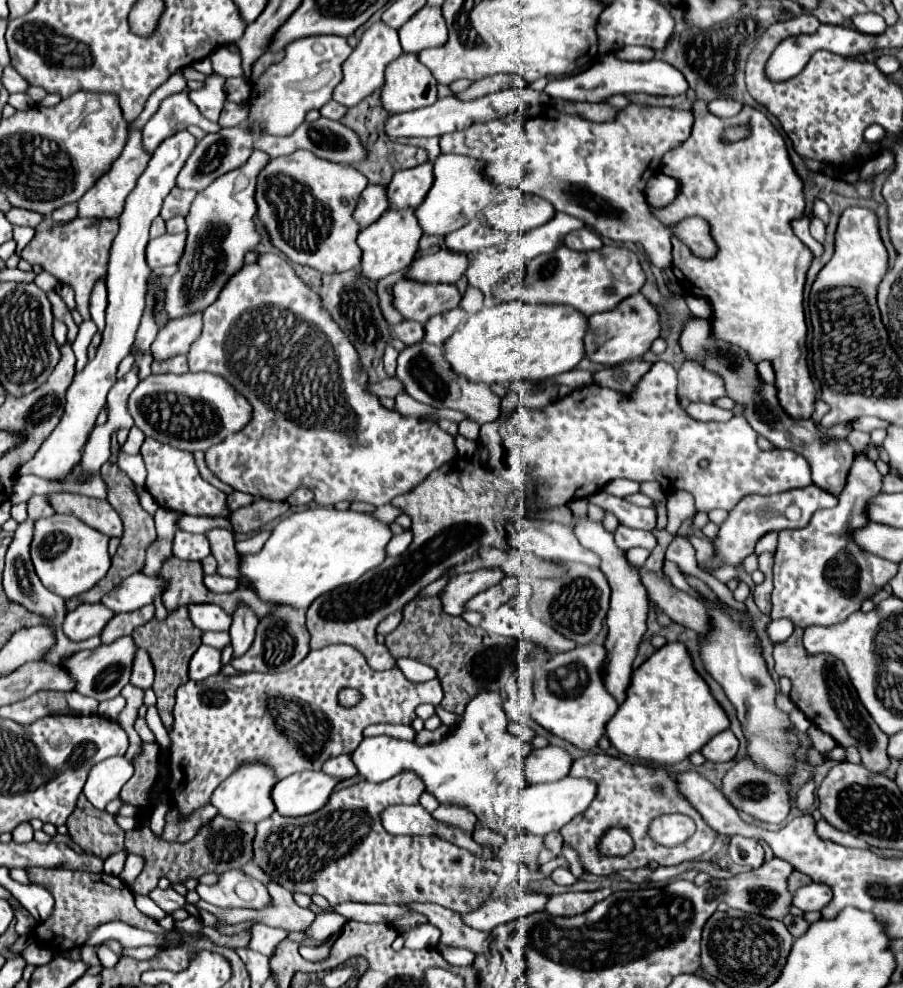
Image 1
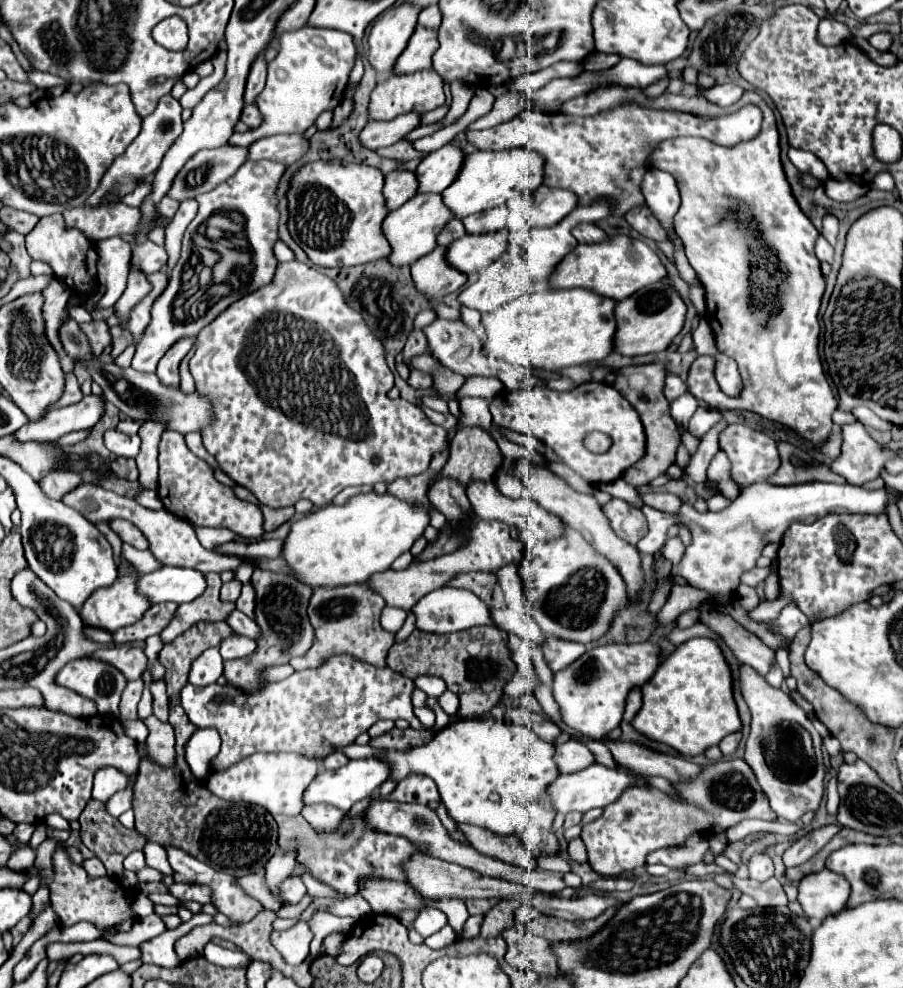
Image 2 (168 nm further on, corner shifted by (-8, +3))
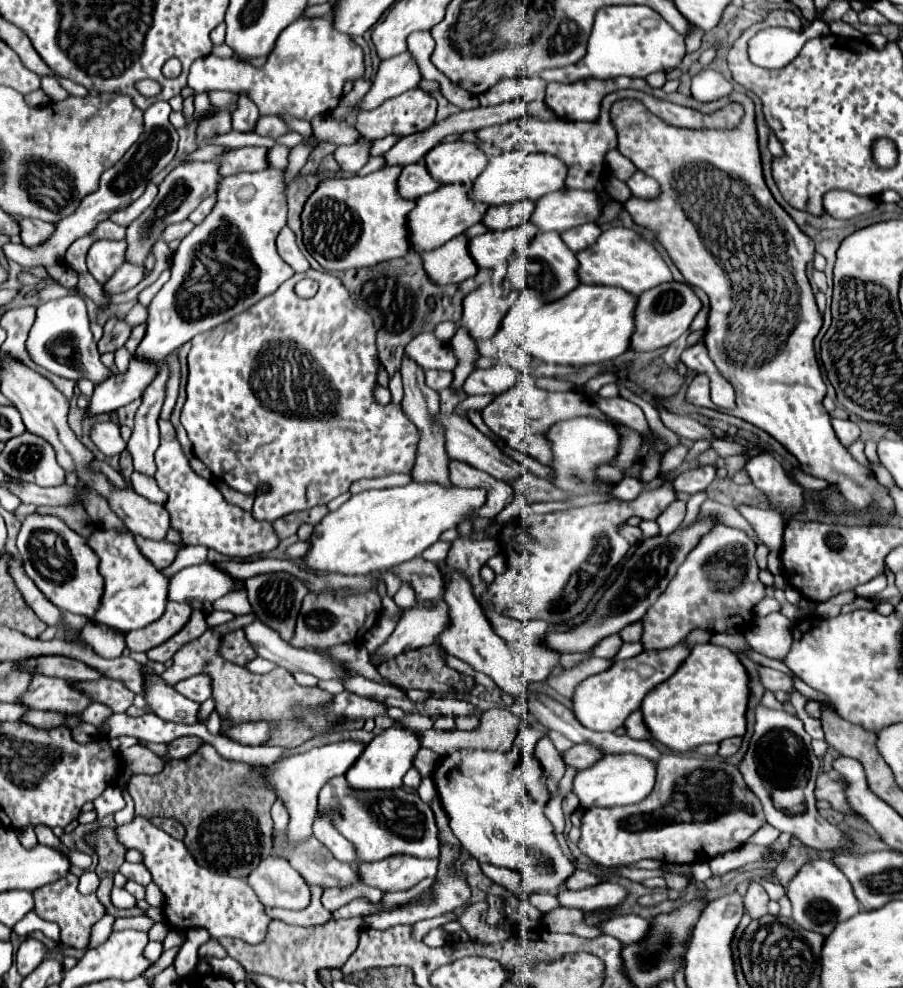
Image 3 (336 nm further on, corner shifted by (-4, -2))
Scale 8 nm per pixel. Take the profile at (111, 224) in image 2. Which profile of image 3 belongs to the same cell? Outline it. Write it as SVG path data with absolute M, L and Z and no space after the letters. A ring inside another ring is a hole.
M185 220L185 222L181 222L181 224L171 224L171 226L167 226L167 230L163 232L163 240L165 242L171 242L171 240L175 240L175 238L183 238L183 236L187 236L189 232L193 230L193 222L189 222L189 220Z

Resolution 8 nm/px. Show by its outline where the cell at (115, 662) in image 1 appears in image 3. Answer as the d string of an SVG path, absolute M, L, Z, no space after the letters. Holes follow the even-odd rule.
M35 676L23 696L17 698L19 704L33 710L59 710L59 712L81 712L91 700L83 696L83 692L75 692L75 688L59 678Z

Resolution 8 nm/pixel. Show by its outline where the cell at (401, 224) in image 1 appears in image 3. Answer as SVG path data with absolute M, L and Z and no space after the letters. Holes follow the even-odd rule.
M445 184L445 186L437 188L435 192L421 196L417 200L415 210L409 216L413 250L425 252L427 248L437 248L437 246L445 244L447 240L463 234L467 228L471 228L473 224L483 220L487 208L489 208L487 204L471 198L471 186L469 184Z

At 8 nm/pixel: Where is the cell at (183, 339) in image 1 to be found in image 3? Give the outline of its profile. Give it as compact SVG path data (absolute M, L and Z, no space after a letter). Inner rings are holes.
M163 364L163 372L147 386L147 390L141 396L141 406L135 414L135 428L127 442L127 450L133 456L135 472L145 474L149 478L155 476L155 450L159 446L159 428L157 418L165 400L165 384L169 378L169 368Z

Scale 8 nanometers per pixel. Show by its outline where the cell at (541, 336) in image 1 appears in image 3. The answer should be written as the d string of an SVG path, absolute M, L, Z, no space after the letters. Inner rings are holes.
M579 284L563 300L545 304L539 310L535 310L533 316L529 318L527 326L525 326L525 320L517 322L517 310L511 310L503 318L503 328L501 328L499 336L495 336L495 342L509 342L513 346L519 346L519 348L527 350L531 356L535 356L537 360L547 362L547 364L567 364L567 366L599 364L599 362L621 356L629 348L631 334L635 332L635 308L637 308L637 298L623 288Z

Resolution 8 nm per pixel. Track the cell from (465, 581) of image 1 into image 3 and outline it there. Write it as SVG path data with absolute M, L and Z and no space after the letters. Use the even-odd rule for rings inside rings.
M441 600L433 608L409 608L399 620L395 632L371 656L375 660L391 660L403 652L435 644L435 636L447 624L447 604Z

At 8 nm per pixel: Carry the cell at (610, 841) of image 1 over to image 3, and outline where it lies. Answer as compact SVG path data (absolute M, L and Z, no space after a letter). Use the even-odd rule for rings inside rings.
M663 754L657 764L657 784L647 800L641 800L639 804L611 808L591 806L585 810L581 818L581 838L577 842L577 848L583 856L591 858L599 866L623 866L639 862L643 858L679 866L709 862L719 854L741 848L767 822L759 798L749 790L737 766L715 758L697 760L677 754Z

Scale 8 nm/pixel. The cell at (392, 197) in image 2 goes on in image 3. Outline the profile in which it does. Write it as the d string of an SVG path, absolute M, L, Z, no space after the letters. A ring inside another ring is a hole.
M409 164L403 168L399 178L399 194L407 200L417 200L423 194L429 194L439 188L439 182L429 174L427 166L421 164Z

